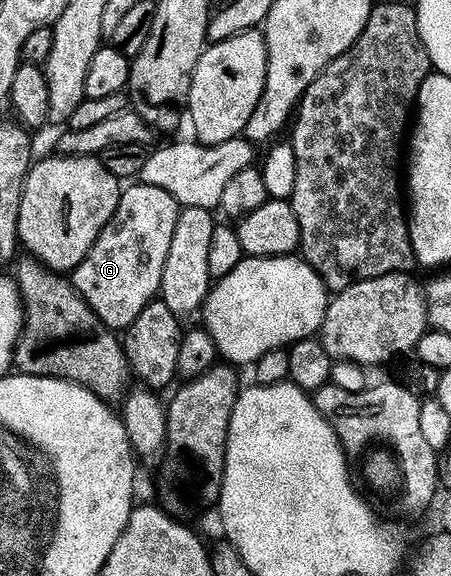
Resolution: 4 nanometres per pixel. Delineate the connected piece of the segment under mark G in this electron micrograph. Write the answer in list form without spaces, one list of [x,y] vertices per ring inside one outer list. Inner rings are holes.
[[[132,182],[121,191],[111,220],[98,234],[94,246],[70,273],[76,293],[94,310],[107,328],[128,328],[151,300],[157,299],[162,282],[162,266],[170,254],[174,222],[181,205],[166,190],[143,182]]]

